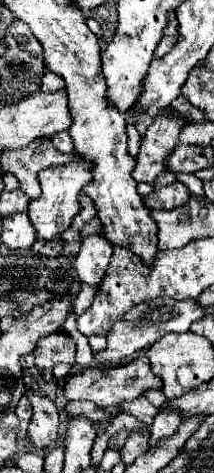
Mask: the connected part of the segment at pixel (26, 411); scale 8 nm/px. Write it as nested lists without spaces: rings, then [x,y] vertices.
[[[26,395],[20,399],[20,403],[18,403],[18,407],[16,407],[16,415],[18,415],[18,419],[22,419],[22,421],[30,421],[30,417],[32,417],[32,405],[30,405],[30,401],[28,401]]]

